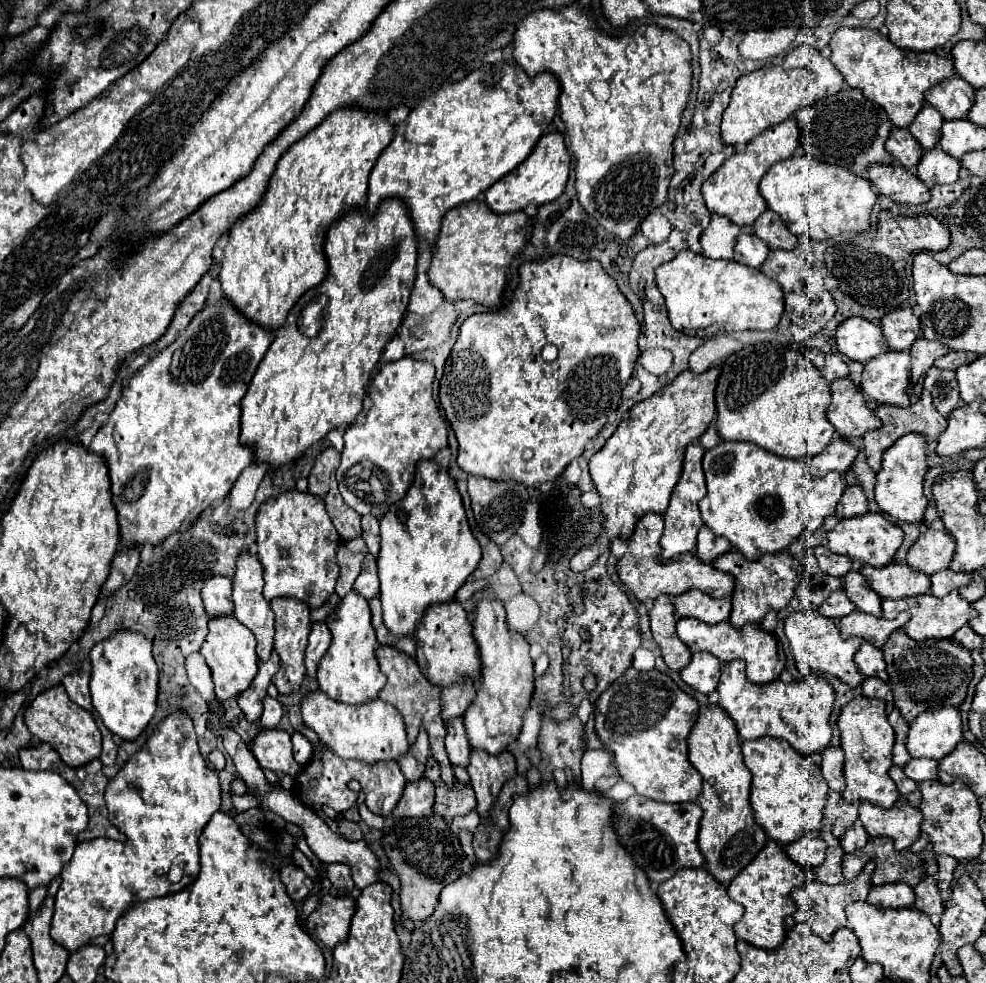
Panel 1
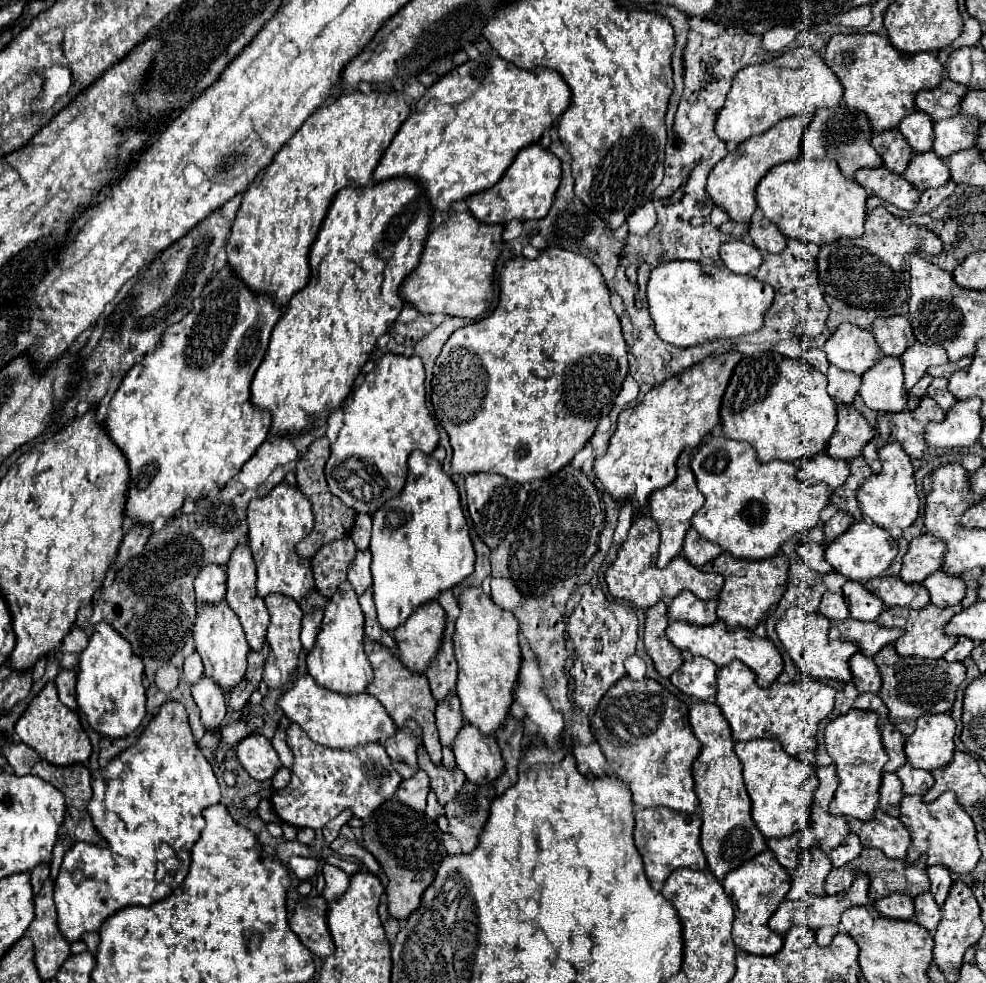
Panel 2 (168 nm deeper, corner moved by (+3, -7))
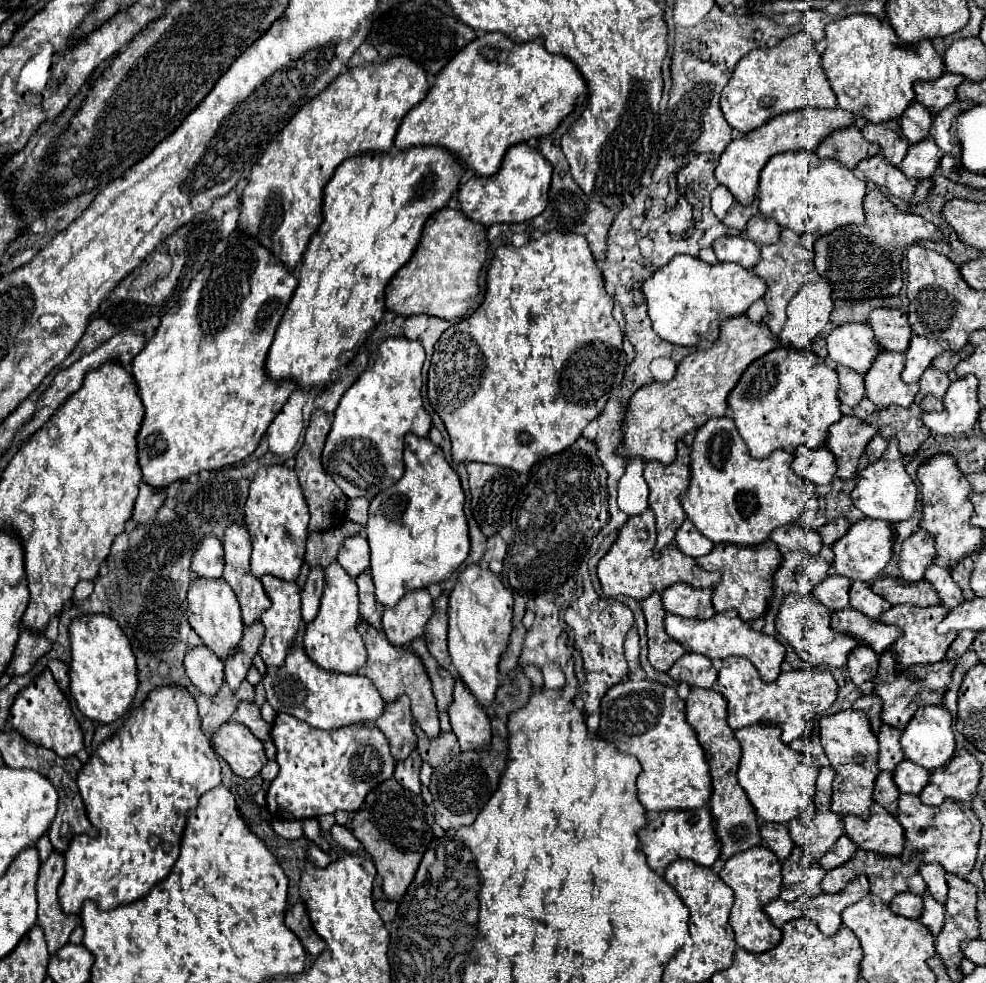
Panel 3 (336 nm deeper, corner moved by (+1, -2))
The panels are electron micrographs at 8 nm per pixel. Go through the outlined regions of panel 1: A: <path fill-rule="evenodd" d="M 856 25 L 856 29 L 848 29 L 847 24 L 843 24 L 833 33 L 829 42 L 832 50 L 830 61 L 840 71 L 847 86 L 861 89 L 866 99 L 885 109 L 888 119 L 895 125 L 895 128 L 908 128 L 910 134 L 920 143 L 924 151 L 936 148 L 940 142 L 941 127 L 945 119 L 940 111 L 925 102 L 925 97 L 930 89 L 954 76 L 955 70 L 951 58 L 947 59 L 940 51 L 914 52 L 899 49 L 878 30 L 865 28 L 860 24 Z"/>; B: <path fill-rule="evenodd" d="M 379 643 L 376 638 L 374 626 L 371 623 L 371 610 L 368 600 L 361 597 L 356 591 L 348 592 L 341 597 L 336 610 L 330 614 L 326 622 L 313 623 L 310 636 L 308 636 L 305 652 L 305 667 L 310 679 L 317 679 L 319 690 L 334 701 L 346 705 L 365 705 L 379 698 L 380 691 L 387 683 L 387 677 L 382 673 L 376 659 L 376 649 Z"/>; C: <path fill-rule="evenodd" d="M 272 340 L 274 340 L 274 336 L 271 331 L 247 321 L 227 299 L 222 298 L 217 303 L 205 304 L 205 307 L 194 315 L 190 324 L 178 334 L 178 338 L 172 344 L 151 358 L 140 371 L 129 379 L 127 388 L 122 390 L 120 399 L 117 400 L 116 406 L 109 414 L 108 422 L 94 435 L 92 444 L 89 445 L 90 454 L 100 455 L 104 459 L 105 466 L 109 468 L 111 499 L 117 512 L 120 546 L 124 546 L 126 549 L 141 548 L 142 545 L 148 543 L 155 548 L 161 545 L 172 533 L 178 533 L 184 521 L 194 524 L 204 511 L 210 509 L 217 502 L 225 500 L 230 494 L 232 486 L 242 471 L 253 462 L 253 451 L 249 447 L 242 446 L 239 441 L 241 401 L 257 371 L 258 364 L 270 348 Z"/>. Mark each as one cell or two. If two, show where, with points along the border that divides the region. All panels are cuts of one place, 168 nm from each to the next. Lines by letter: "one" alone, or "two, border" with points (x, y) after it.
A: two, border (925, 102), (915, 115), (907, 127)
B: two, border (326, 622), (325, 625), (330, 633), (330, 643), (317, 664), (317, 678)
C: one

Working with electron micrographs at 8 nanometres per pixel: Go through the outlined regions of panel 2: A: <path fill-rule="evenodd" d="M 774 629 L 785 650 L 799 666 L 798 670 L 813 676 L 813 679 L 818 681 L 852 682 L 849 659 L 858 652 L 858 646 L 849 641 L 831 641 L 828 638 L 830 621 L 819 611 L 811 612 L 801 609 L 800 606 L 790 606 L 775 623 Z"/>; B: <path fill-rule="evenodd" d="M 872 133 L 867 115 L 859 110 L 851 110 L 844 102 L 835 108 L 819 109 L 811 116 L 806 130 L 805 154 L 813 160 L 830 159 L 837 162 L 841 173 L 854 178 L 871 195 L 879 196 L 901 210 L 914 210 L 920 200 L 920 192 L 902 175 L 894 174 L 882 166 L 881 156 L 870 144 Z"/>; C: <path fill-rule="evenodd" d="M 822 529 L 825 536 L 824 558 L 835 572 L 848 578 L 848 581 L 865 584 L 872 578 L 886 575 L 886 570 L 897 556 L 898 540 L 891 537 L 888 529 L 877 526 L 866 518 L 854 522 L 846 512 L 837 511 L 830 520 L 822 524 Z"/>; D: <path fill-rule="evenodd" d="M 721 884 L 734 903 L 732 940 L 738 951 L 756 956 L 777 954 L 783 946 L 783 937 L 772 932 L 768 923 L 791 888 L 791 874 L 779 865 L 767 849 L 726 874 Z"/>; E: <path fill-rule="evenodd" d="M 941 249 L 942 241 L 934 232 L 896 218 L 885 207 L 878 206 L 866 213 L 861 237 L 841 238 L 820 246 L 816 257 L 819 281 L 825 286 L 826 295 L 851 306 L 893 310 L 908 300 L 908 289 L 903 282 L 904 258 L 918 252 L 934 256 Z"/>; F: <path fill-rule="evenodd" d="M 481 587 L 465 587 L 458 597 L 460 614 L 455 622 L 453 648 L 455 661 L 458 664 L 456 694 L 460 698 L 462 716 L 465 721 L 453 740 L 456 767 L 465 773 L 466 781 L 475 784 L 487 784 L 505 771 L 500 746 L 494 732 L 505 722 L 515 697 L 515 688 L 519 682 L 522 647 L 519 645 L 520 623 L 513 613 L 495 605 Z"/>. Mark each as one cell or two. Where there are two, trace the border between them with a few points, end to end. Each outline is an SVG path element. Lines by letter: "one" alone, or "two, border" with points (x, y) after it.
A: one
B: two, border (881, 165), (878, 167), (861, 167), (854, 174), (854, 177)
C: two, border (854, 522), (839, 534), (825, 546)
D: one
E: one
F: two, border (465, 722), (474, 725), (482, 732), (493, 735)

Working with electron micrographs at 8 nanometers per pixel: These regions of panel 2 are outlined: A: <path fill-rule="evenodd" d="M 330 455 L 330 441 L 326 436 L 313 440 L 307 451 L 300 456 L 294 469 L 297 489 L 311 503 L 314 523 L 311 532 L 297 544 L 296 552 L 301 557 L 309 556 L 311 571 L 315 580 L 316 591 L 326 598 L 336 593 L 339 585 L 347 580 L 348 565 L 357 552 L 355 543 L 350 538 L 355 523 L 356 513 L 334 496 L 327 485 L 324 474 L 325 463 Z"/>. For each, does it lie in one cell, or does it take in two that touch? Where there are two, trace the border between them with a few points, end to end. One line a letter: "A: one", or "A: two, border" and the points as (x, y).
A: two, border (349, 537), (340, 537), (325, 543), (309, 556)

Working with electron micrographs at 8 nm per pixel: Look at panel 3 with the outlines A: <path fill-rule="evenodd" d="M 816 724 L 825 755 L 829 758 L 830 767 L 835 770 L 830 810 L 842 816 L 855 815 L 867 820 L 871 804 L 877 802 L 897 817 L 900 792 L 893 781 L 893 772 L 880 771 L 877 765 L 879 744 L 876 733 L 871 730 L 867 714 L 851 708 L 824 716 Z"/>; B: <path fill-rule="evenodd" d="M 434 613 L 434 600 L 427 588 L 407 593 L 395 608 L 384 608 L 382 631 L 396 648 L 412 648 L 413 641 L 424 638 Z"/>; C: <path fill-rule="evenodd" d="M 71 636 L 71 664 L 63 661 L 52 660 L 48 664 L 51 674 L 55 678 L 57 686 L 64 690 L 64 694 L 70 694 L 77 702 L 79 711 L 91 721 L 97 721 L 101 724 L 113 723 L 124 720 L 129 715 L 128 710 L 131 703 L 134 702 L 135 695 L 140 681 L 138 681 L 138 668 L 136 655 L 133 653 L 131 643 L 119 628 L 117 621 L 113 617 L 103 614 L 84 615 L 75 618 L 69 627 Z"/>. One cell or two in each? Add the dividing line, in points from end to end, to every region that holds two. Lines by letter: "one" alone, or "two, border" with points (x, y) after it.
A: two, border (880, 771), (873, 783), (872, 798), (874, 801)
B: one
C: two, border (69, 664), (69, 679), (70, 693)

